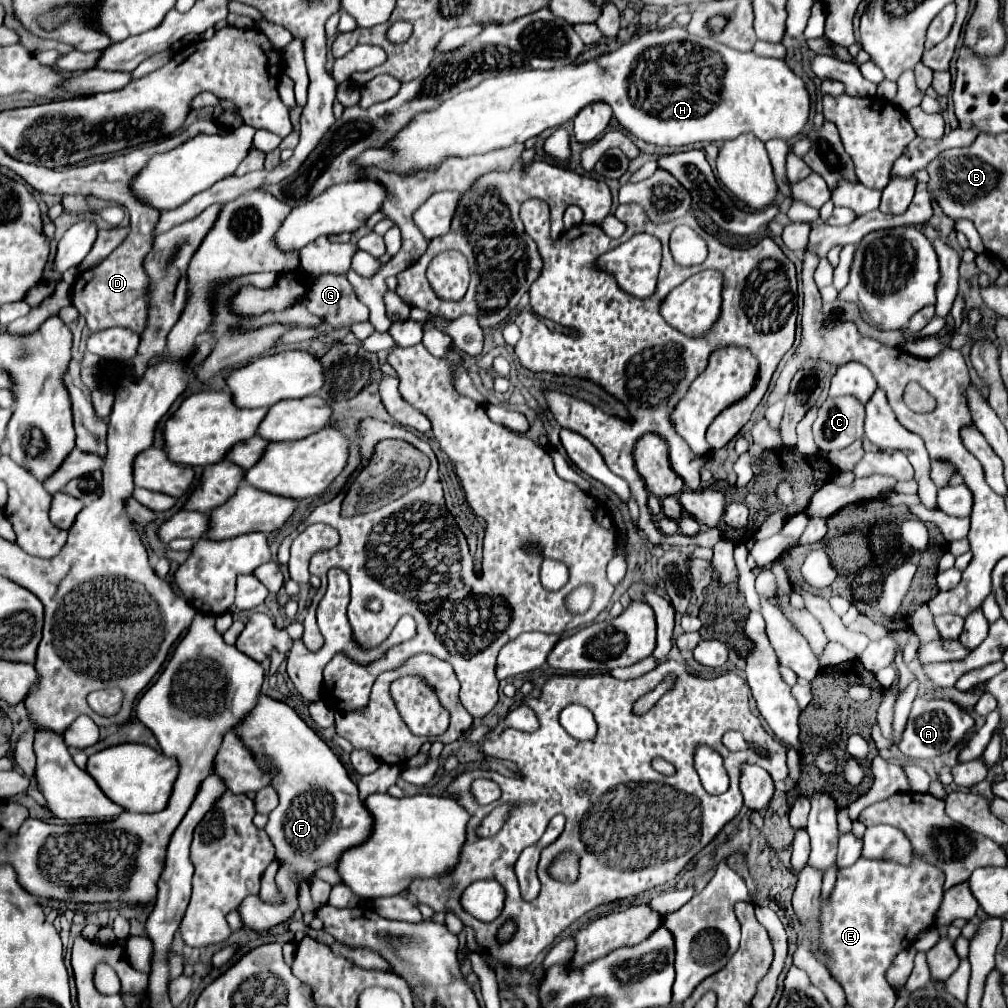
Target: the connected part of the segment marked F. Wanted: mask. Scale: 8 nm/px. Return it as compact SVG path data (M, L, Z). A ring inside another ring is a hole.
M260 693L256 707L234 727L234 733L242 737L246 749L258 757L262 771L274 773L270 785L276 787L280 797L280 805L268 815L270 821L264 831L272 839L276 859L280 861L276 885L282 895L282 903L272 905L262 901L259 895L252 895L244 899L238 909L246 927L262 931L288 921L296 911L294 875L312 879L318 867L334 865L342 849L360 845L370 835L372 817L358 799L358 787L348 777L348 771L334 751L284 701L276 701Z

